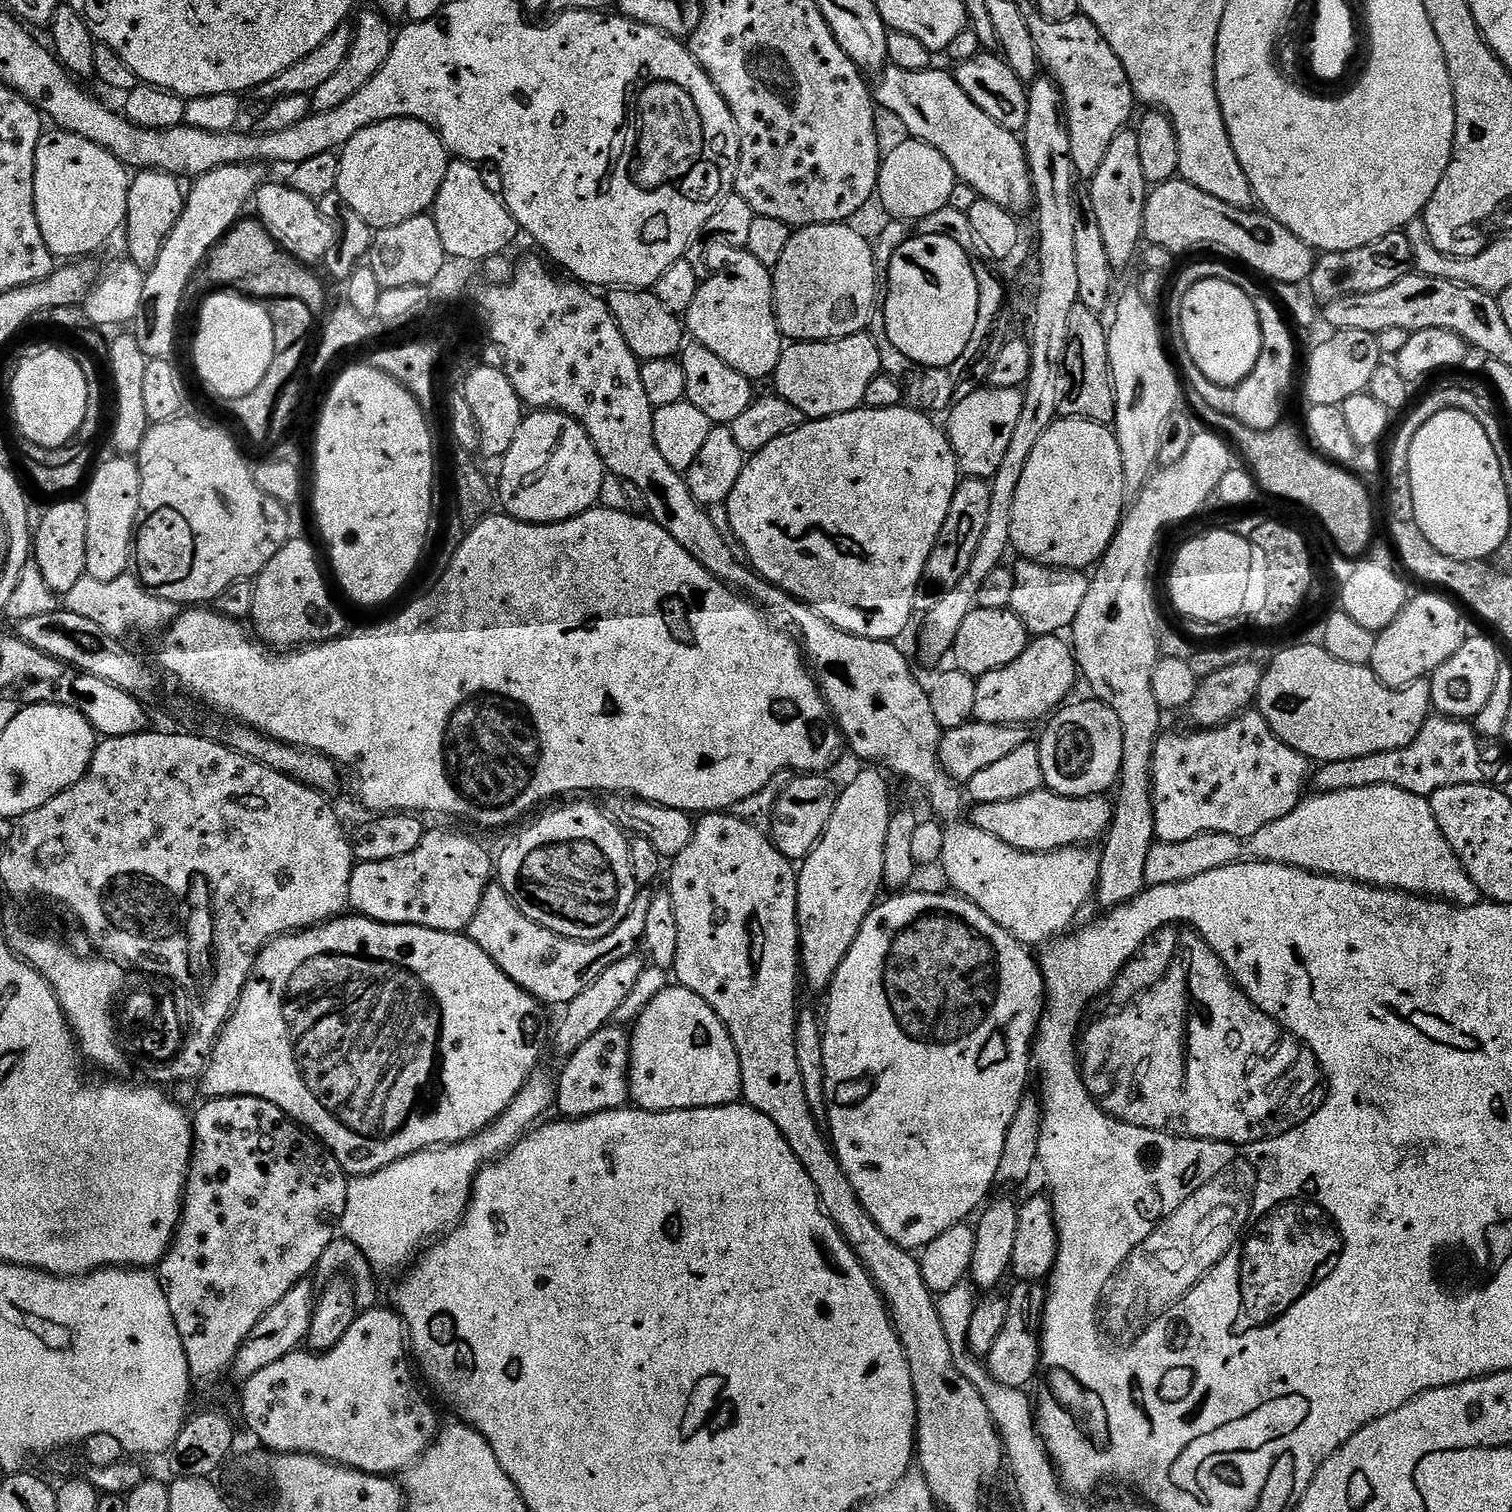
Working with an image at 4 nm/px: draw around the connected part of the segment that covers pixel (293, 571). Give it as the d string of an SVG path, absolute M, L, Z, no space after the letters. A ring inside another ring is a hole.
M292 540L280 545L271 560L260 569L254 583L254 606L250 617L255 635L269 646L303 646L321 640L335 638L345 631L344 616L328 593L328 584L320 573L316 552L304 540Z

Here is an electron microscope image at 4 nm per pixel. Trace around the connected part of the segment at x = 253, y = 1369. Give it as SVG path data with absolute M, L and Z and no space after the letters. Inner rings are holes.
M311 1279L299 1280L291 1290L256 1323L254 1330L244 1339L244 1345L238 1350L234 1372L240 1378L247 1378L258 1374L266 1366L288 1356L289 1353L297 1351L307 1341L310 1322L312 1321L312 1310L314 1307L314 1288L312 1292Z

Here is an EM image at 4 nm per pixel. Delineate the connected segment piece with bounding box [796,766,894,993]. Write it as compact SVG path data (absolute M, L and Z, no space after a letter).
M864 766L864 769L849 782L843 789L839 789L834 806L834 814L822 834L822 838L817 842L815 848L804 857L798 868L798 879L796 882L796 923L800 926L800 955L802 957L802 976L808 979L808 984L814 991L823 993L831 984L834 974L841 965L842 958L846 956L854 938L858 936L858 930L862 928L862 922L870 914L870 910L875 908L878 897L881 895L880 888L884 884L884 851L886 850L886 830L890 830L890 818L894 811L892 796L888 793L888 780L880 773L881 769L876 766Z

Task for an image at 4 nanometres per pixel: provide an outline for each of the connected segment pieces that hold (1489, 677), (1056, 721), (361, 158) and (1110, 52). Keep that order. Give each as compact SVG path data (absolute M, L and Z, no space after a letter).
M1476 634L1469 635L1463 646L1432 673L1432 708L1453 718L1474 718L1490 699L1494 682L1498 682L1501 663L1502 657L1494 641Z
M1099 698L1091 699L1084 700L1081 704L1065 703L1047 721L1048 729L1045 730L1044 737L1038 740L1044 783L1061 796L1102 794L1120 778L1122 722L1112 705Z
M392 116L388 120L377 120L375 124L367 124L362 130L358 130L347 144L343 145L342 151L339 153L340 158L340 173L338 174L338 182L336 183L336 192L341 196L343 203L347 207L352 208L358 215L365 218L365 220L372 222L377 216L378 219L384 220L380 222L395 222L398 220L405 220L408 216L414 216L425 211L427 206L435 205L436 195L442 186L442 178L446 174L448 165L450 163L450 152L446 147L443 136L433 125L429 124L427 120L419 119L415 116Z
M1077 14L1057 19L1044 32L1038 51L1043 63L1052 68L1052 73L1064 95L1064 115L1070 130L1070 154L1081 177L1096 175L1110 142L1125 129L1132 116L1134 93L1132 82L1123 63L1100 28L1087 15Z

